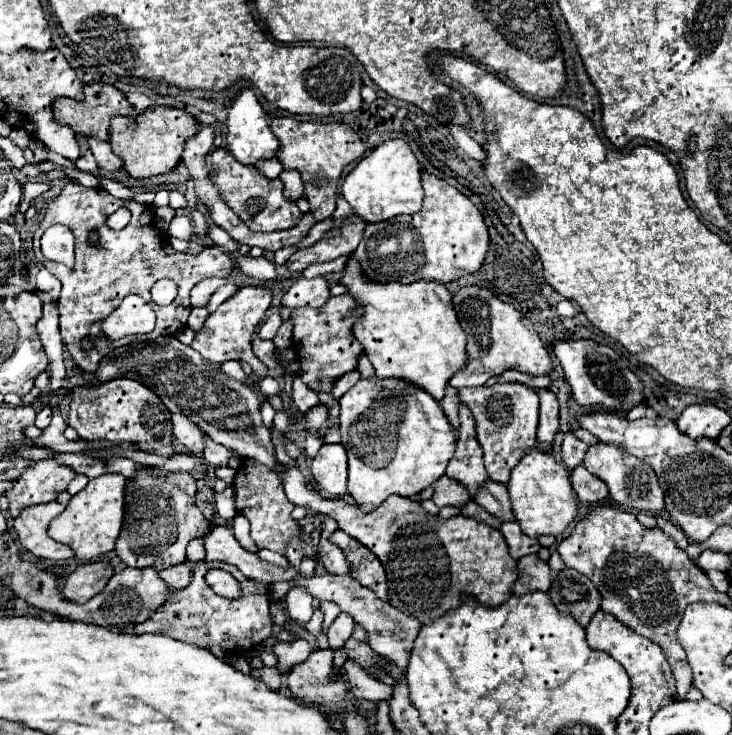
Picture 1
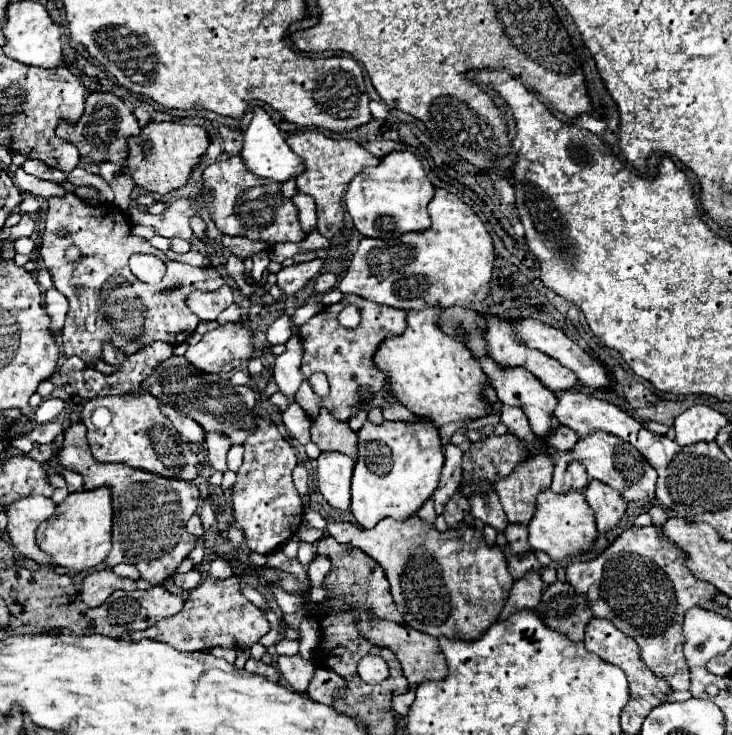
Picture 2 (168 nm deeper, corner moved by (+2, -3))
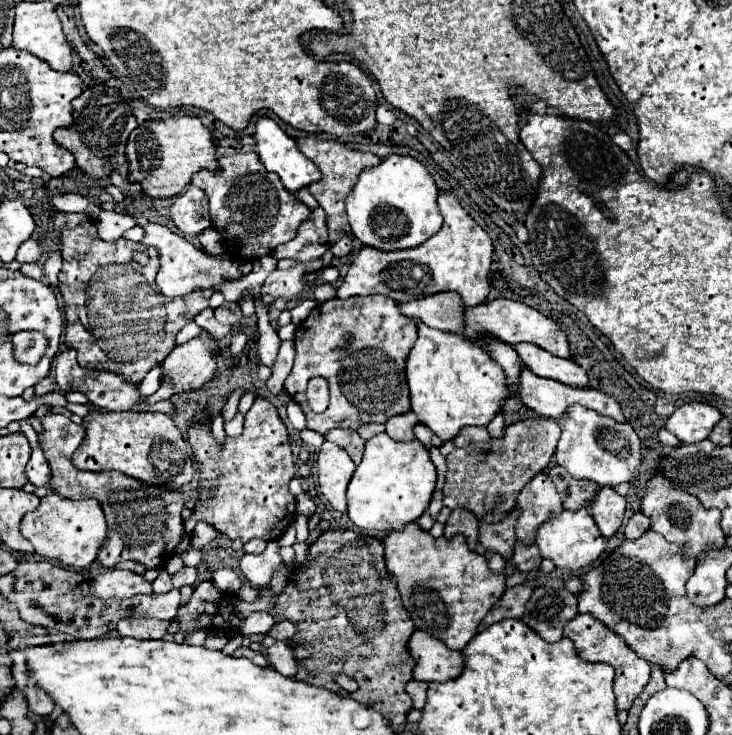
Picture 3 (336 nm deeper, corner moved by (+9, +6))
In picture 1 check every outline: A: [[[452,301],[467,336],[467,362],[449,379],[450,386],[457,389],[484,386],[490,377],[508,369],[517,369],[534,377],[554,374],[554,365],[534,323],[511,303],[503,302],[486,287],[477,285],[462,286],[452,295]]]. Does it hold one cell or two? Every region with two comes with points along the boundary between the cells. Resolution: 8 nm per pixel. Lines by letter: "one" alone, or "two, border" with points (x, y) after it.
A: one

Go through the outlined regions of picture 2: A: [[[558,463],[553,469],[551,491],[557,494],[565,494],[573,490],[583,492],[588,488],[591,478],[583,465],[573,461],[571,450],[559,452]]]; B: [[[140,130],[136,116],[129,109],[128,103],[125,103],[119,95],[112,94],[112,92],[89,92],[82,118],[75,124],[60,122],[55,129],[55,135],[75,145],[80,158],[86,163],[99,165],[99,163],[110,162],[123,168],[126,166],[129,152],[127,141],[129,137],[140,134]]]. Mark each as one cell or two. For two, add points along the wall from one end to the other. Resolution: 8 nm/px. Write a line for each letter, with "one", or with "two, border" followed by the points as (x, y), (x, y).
A: one
B: one

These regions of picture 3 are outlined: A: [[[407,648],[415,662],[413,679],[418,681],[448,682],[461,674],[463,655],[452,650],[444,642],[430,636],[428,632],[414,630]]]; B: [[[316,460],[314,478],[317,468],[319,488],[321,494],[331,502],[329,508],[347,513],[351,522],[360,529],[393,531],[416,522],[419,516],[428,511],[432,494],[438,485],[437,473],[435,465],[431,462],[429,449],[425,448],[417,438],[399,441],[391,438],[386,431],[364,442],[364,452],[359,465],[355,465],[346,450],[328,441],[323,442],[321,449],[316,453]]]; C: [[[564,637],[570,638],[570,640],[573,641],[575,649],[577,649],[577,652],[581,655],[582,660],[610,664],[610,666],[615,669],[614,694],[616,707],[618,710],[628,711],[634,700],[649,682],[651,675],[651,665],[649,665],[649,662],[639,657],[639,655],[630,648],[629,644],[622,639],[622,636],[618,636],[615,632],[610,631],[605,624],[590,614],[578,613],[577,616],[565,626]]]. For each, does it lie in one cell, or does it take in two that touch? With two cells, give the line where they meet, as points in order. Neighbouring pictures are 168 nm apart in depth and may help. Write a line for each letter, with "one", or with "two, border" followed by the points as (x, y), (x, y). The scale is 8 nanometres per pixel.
A: one
B: two, border (356, 465), (345, 490), (346, 512)
C: one

